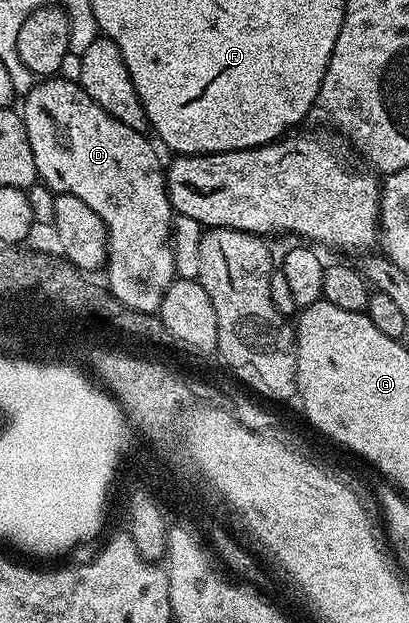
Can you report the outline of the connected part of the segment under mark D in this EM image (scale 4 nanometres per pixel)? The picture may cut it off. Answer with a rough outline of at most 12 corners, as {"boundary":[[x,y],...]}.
{"boundary":[[74,80],[21,115],[38,179],[107,228],[105,284],[158,313],[176,279],[156,145]]}

